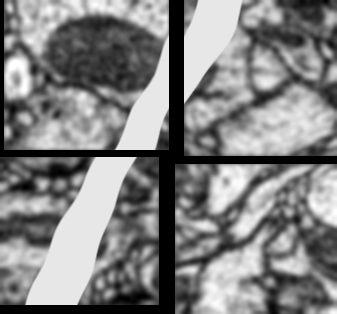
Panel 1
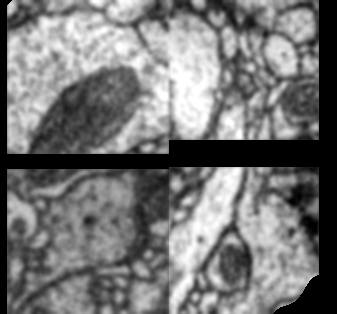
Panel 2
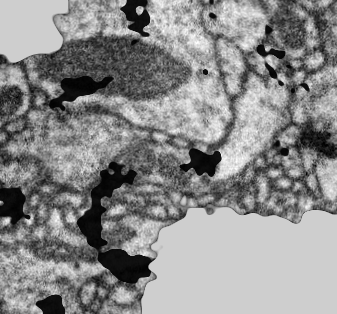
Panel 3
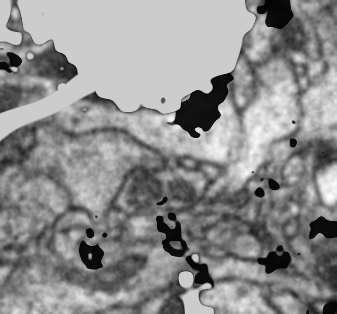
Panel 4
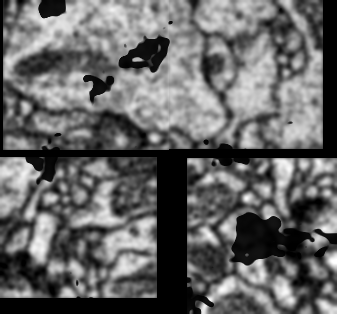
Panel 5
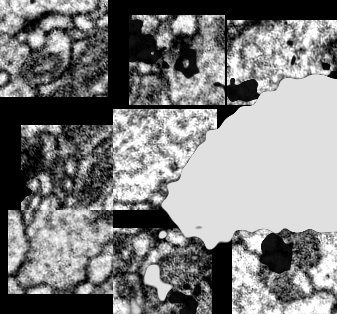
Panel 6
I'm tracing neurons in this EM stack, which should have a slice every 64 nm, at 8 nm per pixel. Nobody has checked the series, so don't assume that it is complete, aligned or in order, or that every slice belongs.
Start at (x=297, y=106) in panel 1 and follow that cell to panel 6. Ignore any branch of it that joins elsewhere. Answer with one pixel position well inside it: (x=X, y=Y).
(x=312, y=240)

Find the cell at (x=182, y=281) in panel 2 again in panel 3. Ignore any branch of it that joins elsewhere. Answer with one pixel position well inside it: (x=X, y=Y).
(x=31, y=273)

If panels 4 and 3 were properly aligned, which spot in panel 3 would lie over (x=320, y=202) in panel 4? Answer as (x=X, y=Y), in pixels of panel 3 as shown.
(x=321, y=195)

